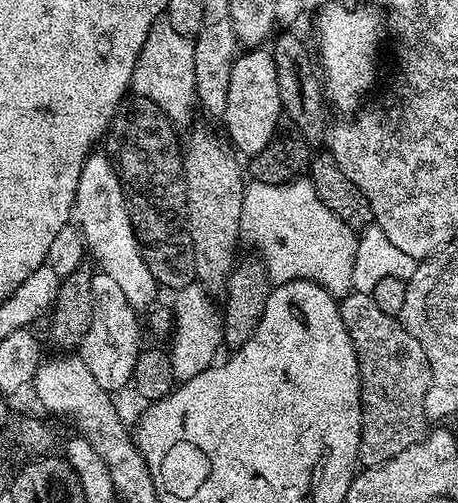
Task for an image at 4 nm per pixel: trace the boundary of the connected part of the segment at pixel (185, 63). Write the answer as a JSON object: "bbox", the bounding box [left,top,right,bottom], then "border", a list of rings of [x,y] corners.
{"bbox":[131,19,196,124],"border":[[[160,19],[150,27],[149,37],[138,55],[138,65],[134,67],[131,78],[132,92],[153,101],[174,124],[187,122],[191,117],[191,109],[196,104],[196,77],[194,76],[194,40],[185,34],[177,33],[165,19]]]}

